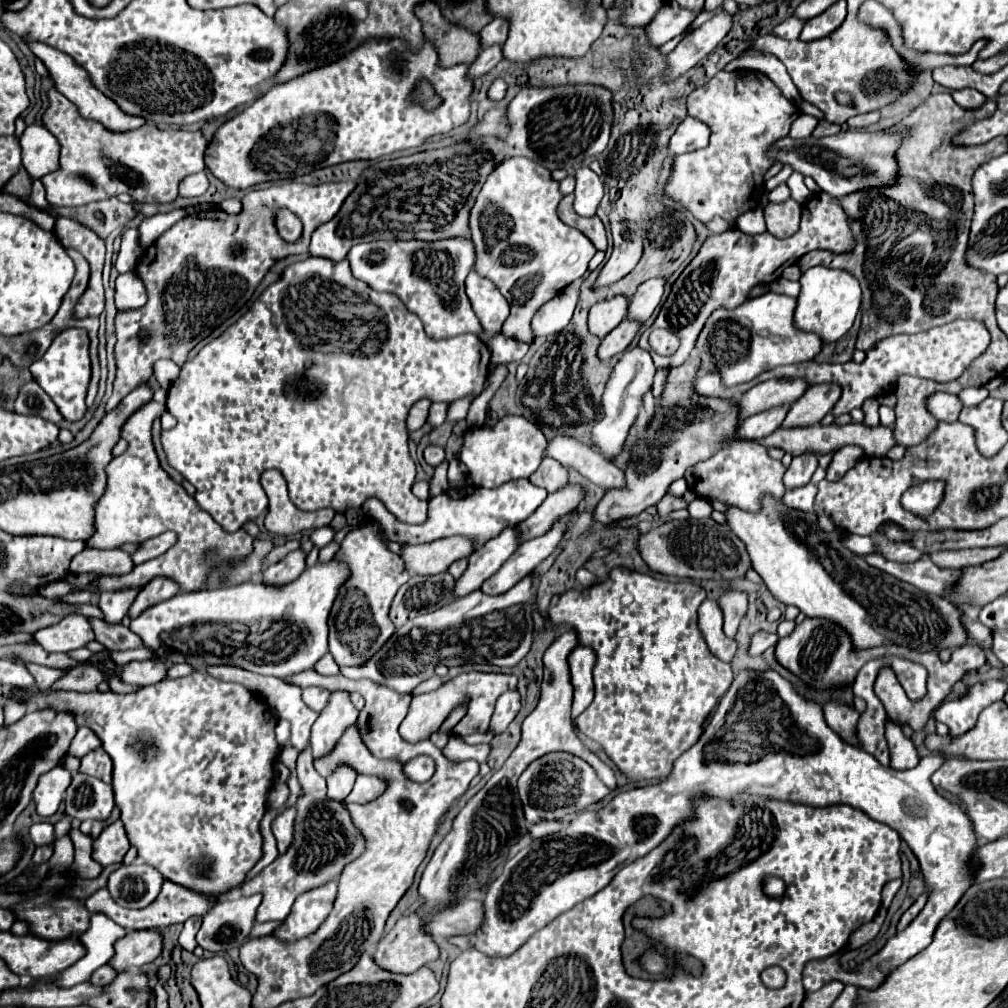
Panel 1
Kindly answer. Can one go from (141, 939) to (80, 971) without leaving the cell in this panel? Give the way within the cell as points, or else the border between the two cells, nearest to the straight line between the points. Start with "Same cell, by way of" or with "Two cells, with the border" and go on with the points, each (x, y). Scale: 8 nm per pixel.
Two cells, with the border (110, 962), (111, 958), (114, 956), (115, 942), (119, 938), (125, 936), (126, 931)

